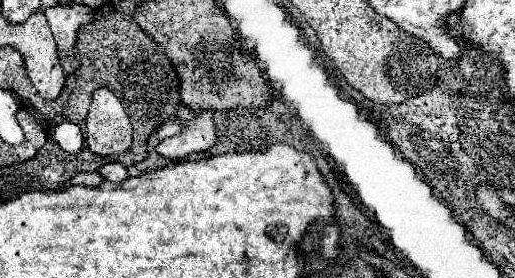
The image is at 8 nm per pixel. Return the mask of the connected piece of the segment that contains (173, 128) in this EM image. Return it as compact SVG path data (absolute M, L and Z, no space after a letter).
M165 121L163 122L158 129L155 131L155 136L163 140L164 138L174 136L178 134L178 132L182 131L182 124L176 121Z

